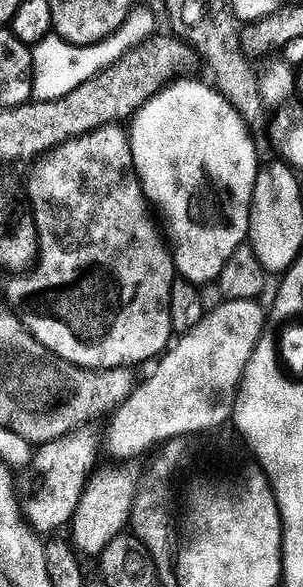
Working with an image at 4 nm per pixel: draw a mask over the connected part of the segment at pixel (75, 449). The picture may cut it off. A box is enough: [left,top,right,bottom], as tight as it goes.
[23,430,93,535]

